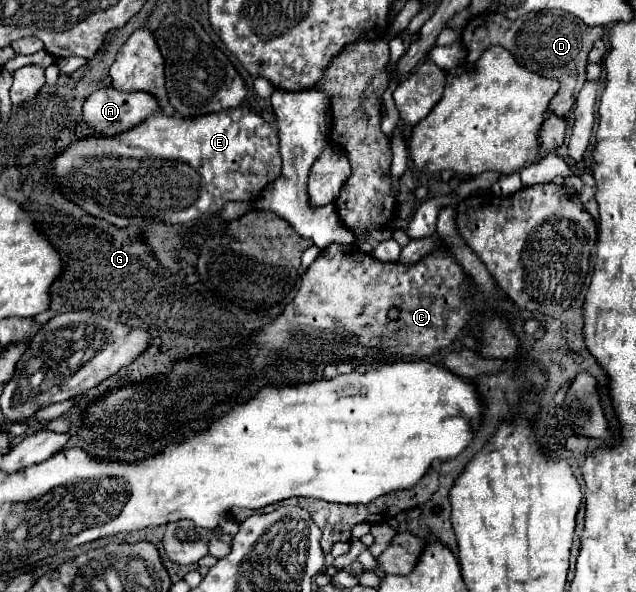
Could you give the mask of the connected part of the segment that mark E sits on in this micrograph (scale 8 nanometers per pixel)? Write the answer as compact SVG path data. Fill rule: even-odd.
M241 105L241 107L235 107L235 109L227 109L227 111L219 111L219 113L211 113L211 115L199 115L199 117L191 117L191 119L181 117L181 115L155 113L149 119L145 119L141 125L137 125L131 131L125 131L121 135L115 135L115 137L93 135L93 137L87 137L87 139L81 139L77 143L73 143L67 151L63 151L59 157L55 157L51 161L51 167L53 167L53 173L55 173L55 185L61 191L65 191L65 195L69 199L79 203L87 213L97 215L97 217L105 219L107 223L117 225L117 221L119 221L117 217L127 217L127 221L131 221L131 219L157 219L157 221L165 221L165 223L173 223L173 225L189 225L205 213L215 213L227 201L253 201L253 199L257 199L259 193L263 191L263 187L279 177L279 173L281 173L281 155L279 155L279 137L277 137L277 133L251 107Z

